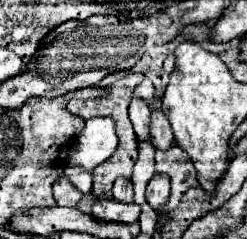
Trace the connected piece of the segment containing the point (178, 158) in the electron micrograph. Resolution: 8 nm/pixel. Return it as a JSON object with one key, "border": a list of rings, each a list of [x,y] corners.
{"border":[[[174,144],[168,152],[156,150],[156,174],[170,178],[170,196],[166,206],[157,214],[165,214],[180,204],[185,192],[194,186],[198,186],[198,178],[192,160]]]}

